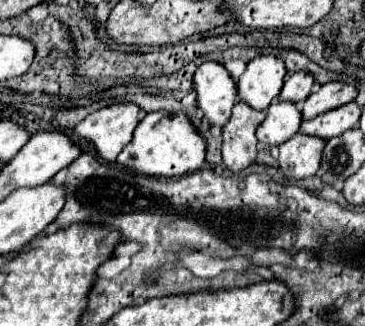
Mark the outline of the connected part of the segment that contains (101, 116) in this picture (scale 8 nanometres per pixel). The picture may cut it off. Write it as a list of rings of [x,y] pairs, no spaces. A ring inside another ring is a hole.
[[[133,103],[111,105],[85,117],[73,133],[85,139],[105,163],[115,163],[121,149],[131,141],[131,135],[139,123],[139,107]]]

